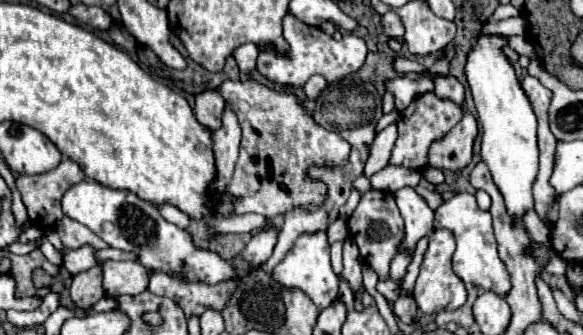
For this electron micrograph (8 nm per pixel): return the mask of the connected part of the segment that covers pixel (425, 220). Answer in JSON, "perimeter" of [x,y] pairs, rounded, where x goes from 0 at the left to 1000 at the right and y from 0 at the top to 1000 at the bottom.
{"perimeter":[[[691,558],[674,576],[681,618],[695,654],[695,713],[691,713],[691,743],[712,743],[715,719],[743,690],[743,624],[732,612],[732,600],[708,564],[708,558]]]}

